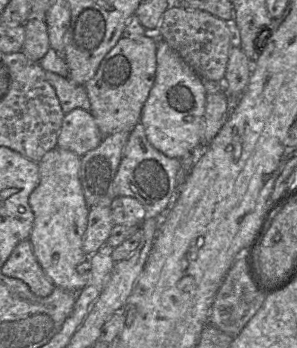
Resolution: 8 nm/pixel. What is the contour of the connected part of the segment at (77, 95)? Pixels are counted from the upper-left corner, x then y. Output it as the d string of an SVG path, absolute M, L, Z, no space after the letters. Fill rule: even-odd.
M49 71L45 72L45 76L55 89L64 114L76 108L90 112L91 105L84 86Z

